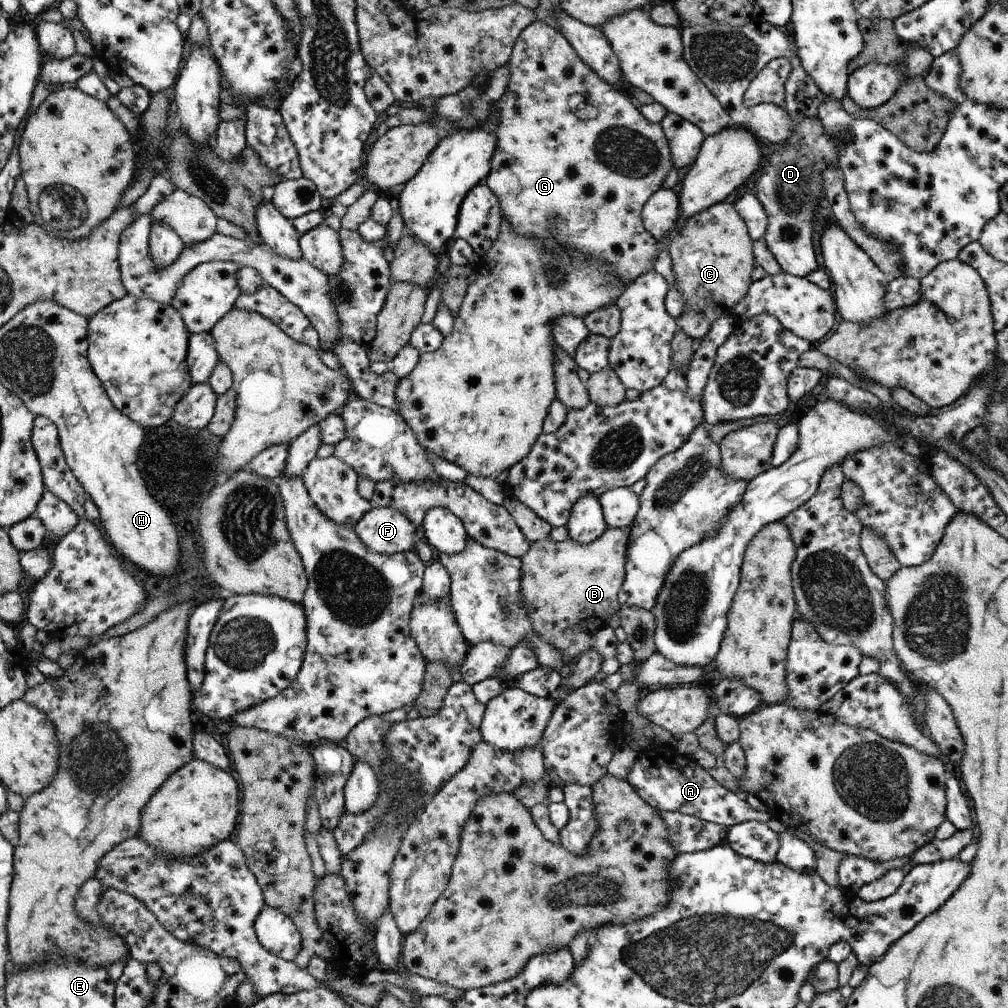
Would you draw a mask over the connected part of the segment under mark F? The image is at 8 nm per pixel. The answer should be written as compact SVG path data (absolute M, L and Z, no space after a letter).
M376 507L354 526L358 536L378 554L393 555L414 550L420 529L402 512L388 507Z

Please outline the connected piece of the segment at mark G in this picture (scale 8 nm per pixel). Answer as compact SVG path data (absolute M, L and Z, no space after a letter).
M534 20L523 30L515 42L508 66L511 68L510 85L494 104L499 108L499 125L496 130L498 145L496 145L495 156L491 160L491 172L484 180L499 198L505 220L511 223L516 232L524 237L529 239L539 237L542 241L552 237L554 242L568 244L572 250L582 251L588 259L595 259L596 262L602 263L604 268L611 268L628 285L638 277L642 277L643 274L654 271L655 262L658 261L660 244L643 225L642 214L646 202L661 189L660 186L662 186L664 178L668 176L668 172L672 168L672 161L674 161L670 143L667 141L663 128L659 123L651 123L647 118L644 118L643 114L638 112L638 108L626 96L622 98L622 92L618 92L618 88L604 82L602 77L591 70L563 33L542 21Z

